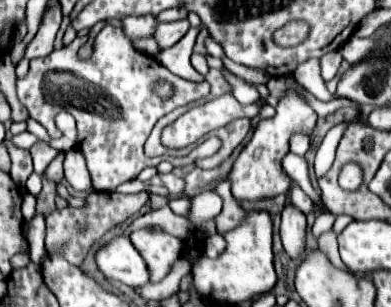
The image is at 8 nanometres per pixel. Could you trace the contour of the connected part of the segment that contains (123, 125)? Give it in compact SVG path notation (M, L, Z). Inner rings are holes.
M107 25L95 37L91 57L81 59L79 49L85 43L87 35L79 35L71 45L53 51L49 57L33 59L29 73L17 79L17 97L29 117L39 121L53 139L61 137L55 125L57 113L71 113L77 121L79 147L87 153L93 189L113 191L117 185L135 179L145 167L155 167L163 161L163 157L151 159L143 153L143 145L155 121L181 105L203 99L209 93L209 83L191 83L169 73L153 57L135 51L121 27ZM159 81L169 81L173 85L173 97L157 97L155 85Z

